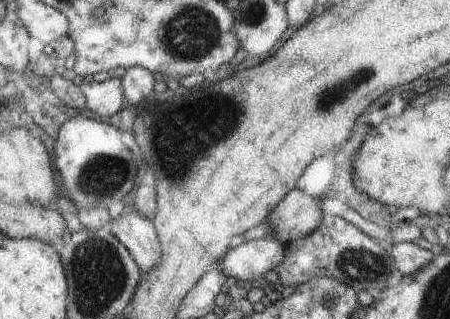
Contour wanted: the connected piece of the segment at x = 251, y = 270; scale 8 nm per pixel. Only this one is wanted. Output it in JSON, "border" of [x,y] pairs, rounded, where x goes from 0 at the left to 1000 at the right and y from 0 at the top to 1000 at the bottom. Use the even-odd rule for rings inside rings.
{"border":[[[611,746],[576,749],[542,759],[531,771],[511,781],[493,809],[493,843],[504,865],[518,868],[533,881],[576,881],[582,890],[582,865],[598,846],[613,846],[620,831],[627,831],[636,799],[638,765],[627,762]]]}

